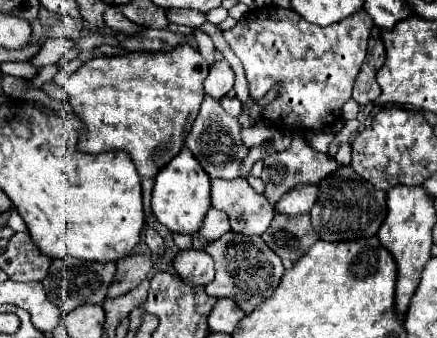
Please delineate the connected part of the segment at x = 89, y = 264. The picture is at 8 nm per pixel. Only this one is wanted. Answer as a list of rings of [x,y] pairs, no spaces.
[[[64,257],[64,259],[52,261],[50,271],[48,271],[46,279],[42,281],[42,285],[44,285],[50,301],[58,305],[62,315],[66,315],[72,309],[76,309],[78,305],[86,305],[86,303],[100,305],[106,299],[106,289],[110,285],[114,273],[116,273],[114,263],[96,263],[96,261],[80,261],[74,257]]]

